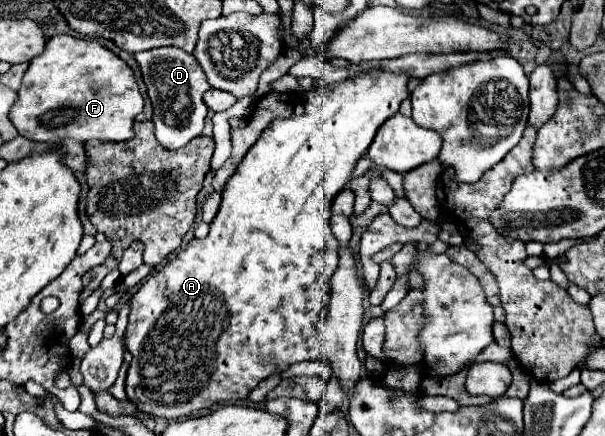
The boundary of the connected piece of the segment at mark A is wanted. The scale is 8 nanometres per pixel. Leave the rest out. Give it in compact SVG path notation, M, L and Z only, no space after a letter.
M369 69L361 75L347 77L339 83L321 85L321 87L309 91L305 97L305 111L299 117L289 117L289 119L277 117L263 129L257 143L253 143L249 147L249 151L237 165L235 173L227 179L227 183L221 191L221 207L209 225L209 235L205 239L193 237L189 241L189 245L177 253L175 259L171 259L169 263L159 267L155 273L151 273L141 283L141 287L129 297L131 311L129 311L129 325L125 331L125 345L131 351L133 361L127 371L125 389L127 389L129 401L137 407L137 411L147 413L151 417L165 417L165 419L187 417L201 409L209 409L217 403L235 403L235 401L247 399L249 391L255 389L263 379L285 371L293 363L325 361L325 355L317 345L317 325L319 325L319 313L323 311L323 307L329 299L329 277L333 275L333 271L337 267L337 249L339 249L339 243L333 237L331 223L329 223L331 203L333 203L335 195L339 191L343 191L347 187L347 183L351 181L353 169L355 169L359 157L365 155L365 151L369 149L377 129L389 117L393 117L399 111L401 101L409 97L407 83L409 83L409 75L403 71L387 71L387 69L371 71Z

